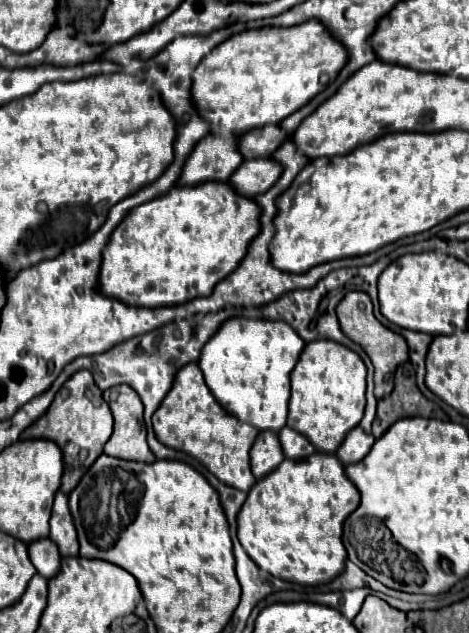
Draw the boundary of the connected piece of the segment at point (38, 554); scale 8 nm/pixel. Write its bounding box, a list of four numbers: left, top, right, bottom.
[28,537,60,579]

